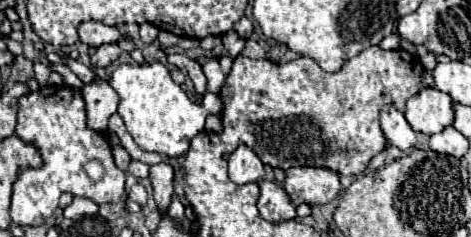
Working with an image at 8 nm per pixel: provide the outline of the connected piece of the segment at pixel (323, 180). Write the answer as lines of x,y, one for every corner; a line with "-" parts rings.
293,167
285,171
283,189
287,191
295,207
301,203
307,203
307,205
329,203
337,197
339,187
341,187
339,175
329,169

